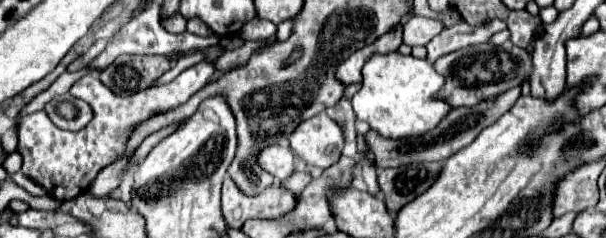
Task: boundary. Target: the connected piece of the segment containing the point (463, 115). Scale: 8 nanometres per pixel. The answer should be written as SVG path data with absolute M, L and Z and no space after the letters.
M514 87L514 89L508 89L508 93L500 93L498 97L490 97L486 101L480 101L474 107L458 107L452 113L448 113L448 117L434 131L430 131L430 133L422 135L422 137L414 137L410 141L384 139L378 133L368 131L366 141L370 145L372 159L376 161L378 167L398 167L402 163L418 163L418 161L442 161L442 159L450 157L452 153L456 153L458 149L470 145L476 139L476 135L484 127L492 125L500 115L504 115L514 105L514 101L518 97L520 97L520 87Z

